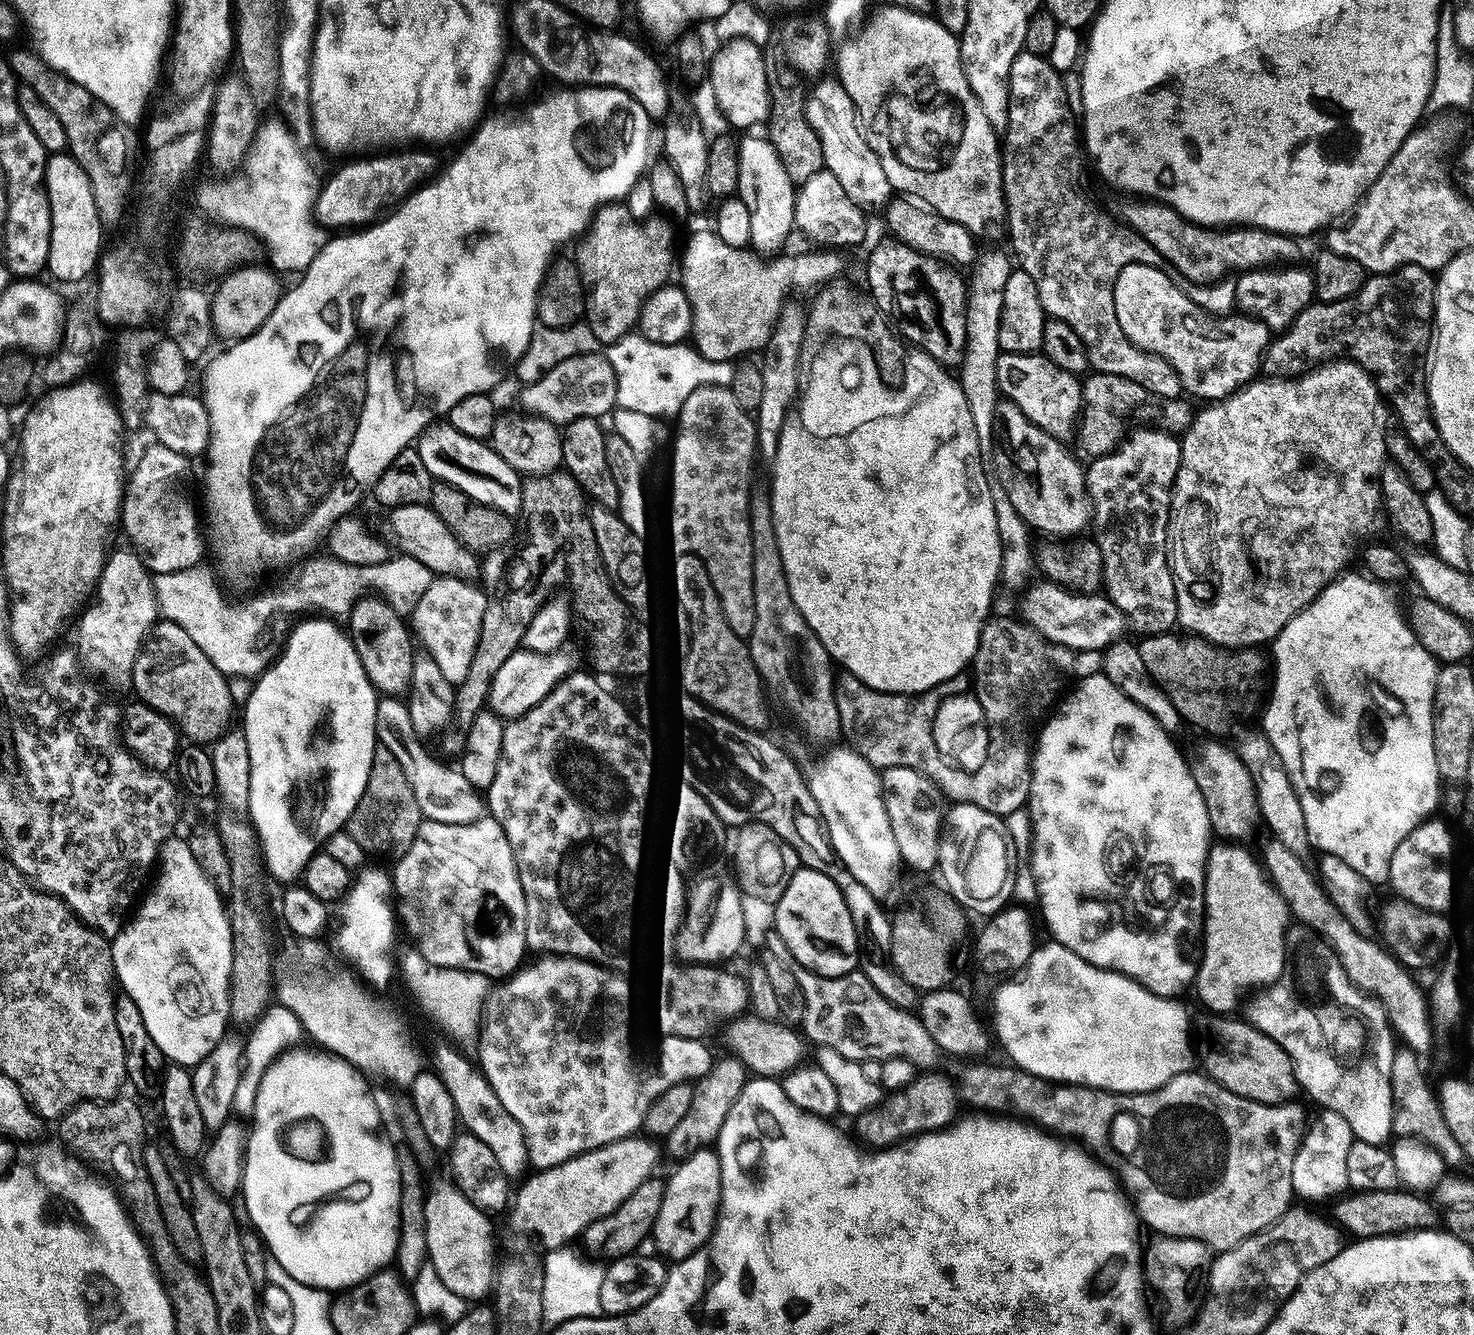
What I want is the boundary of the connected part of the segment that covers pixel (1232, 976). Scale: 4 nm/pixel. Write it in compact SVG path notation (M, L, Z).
M1232 842L1216 843L1209 847L1208 867L1204 870L1204 931L1194 989L1196 988L1201 1002L1210 1011L1232 1014L1237 1011L1238 1002L1230 1002L1228 998L1232 994L1238 994L1238 988L1247 993L1255 989L1256 981L1272 980L1272 976L1276 976L1280 970L1284 907L1288 904L1258 863L1257 857L1255 860L1244 846L1237 846Z

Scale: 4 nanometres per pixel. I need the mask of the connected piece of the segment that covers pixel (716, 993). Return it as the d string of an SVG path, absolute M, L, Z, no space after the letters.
M691 962L668 964L660 972L660 985L656 988L656 1024L663 1035L703 1041L715 1024L723 1025L741 1015L748 1004L748 988L732 972L723 972L723 967Z

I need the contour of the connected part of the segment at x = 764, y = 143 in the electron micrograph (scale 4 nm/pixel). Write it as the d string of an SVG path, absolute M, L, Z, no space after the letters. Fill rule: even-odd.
M748 134L743 141L739 141L739 161L740 161L740 180L743 181L742 188L752 192L752 200L750 199L750 244L757 253L760 254L776 254L780 247L788 240L788 235L794 232L796 228L796 194L797 185L794 184L786 172L782 159L775 152L775 146L771 144L768 138L763 135L752 136L756 134Z

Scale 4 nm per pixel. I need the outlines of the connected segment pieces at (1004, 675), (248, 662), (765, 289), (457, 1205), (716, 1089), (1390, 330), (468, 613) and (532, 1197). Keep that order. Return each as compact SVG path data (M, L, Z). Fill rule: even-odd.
M1028 636L1028 640L983 640L979 638L979 644L976 647L975 658L972 663L972 671L974 670L974 688L972 688L975 698L980 702L981 708L986 708L986 714L990 716L990 720L996 726L994 730L994 756L992 762L996 762L996 770L992 774L992 770L984 770L986 774L986 782L976 782L976 775L970 778L963 777L963 769L955 769L950 765L942 765L942 755L935 746L933 741L934 723L940 712L943 702L950 697L958 695L965 691L965 677L963 675L955 676L947 679L946 682L939 683L938 686L932 687L924 693L917 693L910 697L907 693L880 692L873 688L865 686L856 675L843 671L837 675L837 687L839 691L852 701L854 710L854 722L856 724L856 732L860 738L857 755L866 758L876 769L883 770L893 768L894 766L906 766L907 769L918 770L929 779L937 780L941 791L946 794L952 792L956 796L970 798L970 806L986 809L988 804L996 804L996 800L992 800L992 796L984 796L984 800L980 800L980 792L978 790L996 790L1000 788L1000 776L1004 776L1004 768L1012 768L1008 765L1008 751L1010 751L1010 742L1012 742L1012 754L1010 755L1012 764L1020 764L1020 768L1029 768L1030 759L1024 754L1022 746L1018 740L1018 736L1008 736L1008 724L1018 720L1016 714L1012 714L1012 702L1016 700L1016 644L1030 644L1032 636ZM955 771L958 780L948 780L951 778L952 772Z
M200 567L180 569L174 573L166 573L159 577L155 583L155 588L164 599L164 607L160 609L159 615L163 619L171 620L172 623L182 626L182 630L186 630L186 634L190 634L190 638L194 638L194 643L202 649L202 654L206 654L206 658L210 658L210 662L214 662L214 666L218 666L218 670L229 678L235 676L252 676L259 677L260 673L266 667L266 660L260 657L260 635L265 634L266 627L261 623L265 615L257 615L255 611L260 607L253 607L249 602L242 604L228 604L226 597L220 593L221 585L217 581L205 580L204 570Z
M711 227L700 228L692 237L688 240L688 245L684 248L684 261L679 261L678 264L678 276L680 272L679 283L682 285L685 296L689 300L689 306L692 308L692 325L691 325L691 339L696 339L694 341L694 347L697 352L700 352L701 355L705 356L706 359L710 360L724 360L724 361L735 361L735 356L744 356L748 354L756 354L760 352L760 349L756 347L756 344L760 345L762 350L768 347L768 343L764 340L764 336L771 338L771 332L768 331L768 328L775 330L776 323L772 321L772 316L779 319L780 313L776 311L776 304L779 304L781 307L784 307L786 300L780 296L780 292L783 292L785 295L789 295L790 289L794 284L794 264L793 261L788 260L776 260L780 258L772 258L772 260L767 264L767 259L761 258L755 251L749 250L748 248L735 248L730 246L730 242L722 242L722 238L713 230Z
M448 1186L438 1192L429 1191L424 1197L427 1259L434 1266L446 1290L454 1290L463 1300L480 1302L494 1288L498 1271L498 1240L492 1237L489 1213L471 1204L458 1189Z
M725 1056L713 1065L709 1073L701 1076L692 1087L693 1096L690 1111L682 1122L665 1137L664 1144L669 1154L677 1160L692 1156L694 1153L709 1147L721 1132L722 1122L731 1115L735 1100L739 1099L741 1091L748 1081L748 1072L743 1063L736 1057Z
M1403 264L1394 272L1369 275L1350 298L1313 302L1303 308L1295 322L1269 343L1262 361L1263 375L1299 378L1331 361L1332 348L1348 348L1347 355L1367 370L1412 445L1432 465L1439 465L1439 460L1449 459L1450 453L1440 440L1428 401L1426 361L1434 344L1435 315L1436 281L1429 269Z
M436 576L426 594L418 598L416 609L410 613L410 628L415 639L424 643L423 651L434 658L434 662L438 662L438 670L442 670L446 682L454 686L462 683L470 671L486 609L485 593L479 587L476 589L476 586L453 576Z
M629 1136L586 1151L558 1165L546 1168L519 1185L522 1196L514 1196L518 1208L510 1208L516 1232L540 1232L546 1244L565 1247L594 1221L610 1215L650 1177L658 1158L657 1150L645 1137Z

